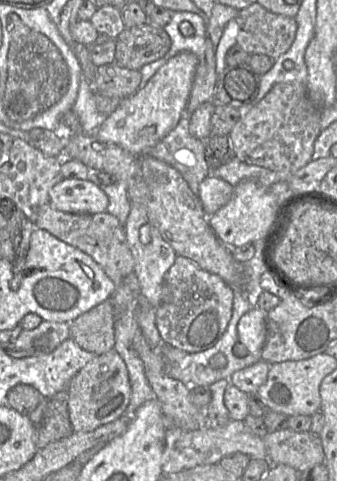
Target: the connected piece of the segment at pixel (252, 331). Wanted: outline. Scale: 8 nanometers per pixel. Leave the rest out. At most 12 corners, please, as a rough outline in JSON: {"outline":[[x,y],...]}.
{"outline":[[252,307],[239,320],[238,341],[261,355],[267,338],[266,313]]}

